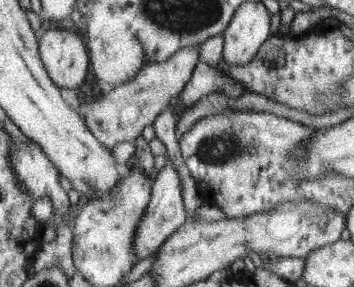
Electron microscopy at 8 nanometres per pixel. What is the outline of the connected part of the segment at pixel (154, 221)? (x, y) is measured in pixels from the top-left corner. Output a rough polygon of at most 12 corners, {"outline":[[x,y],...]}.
{"outline":[[170,159],[154,178],[135,243],[138,262],[188,219]]}

